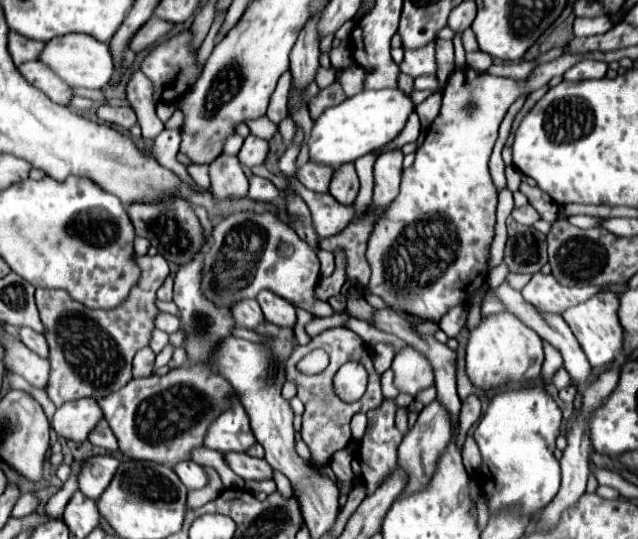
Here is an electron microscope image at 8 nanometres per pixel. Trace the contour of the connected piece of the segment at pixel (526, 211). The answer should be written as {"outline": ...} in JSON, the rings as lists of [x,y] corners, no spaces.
{"outline":[[[529,204],[523,208],[515,208],[511,214],[519,224],[525,224],[525,226],[533,226],[537,220],[541,220],[541,216]]]}

